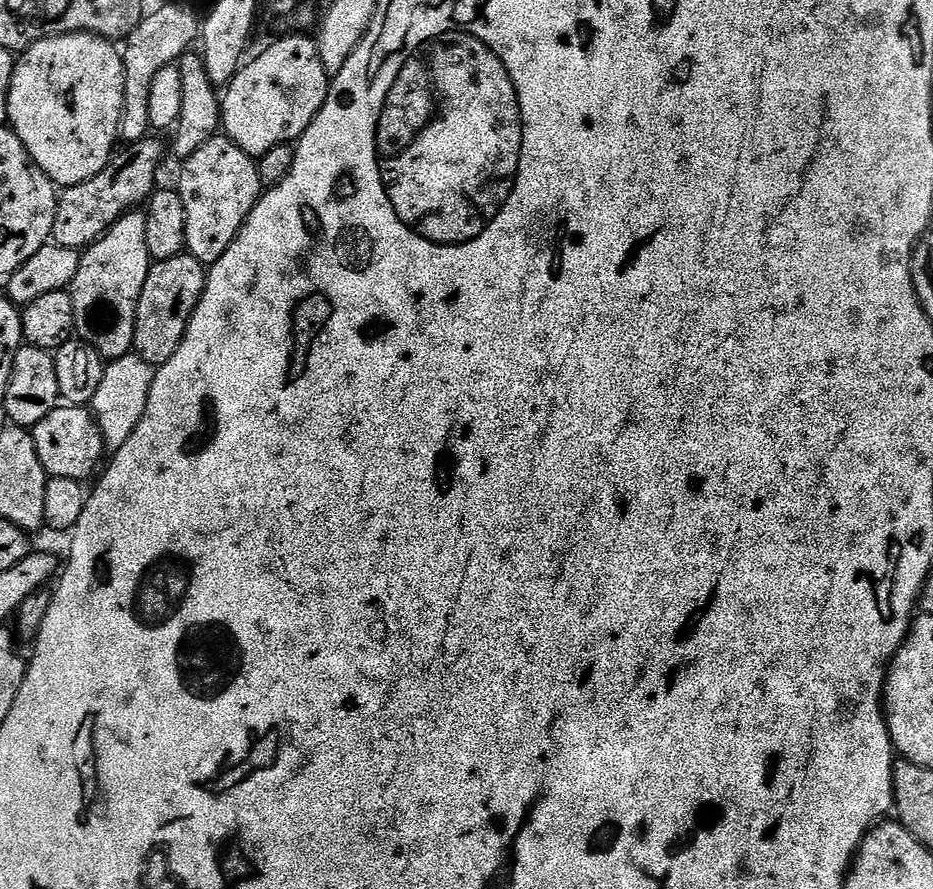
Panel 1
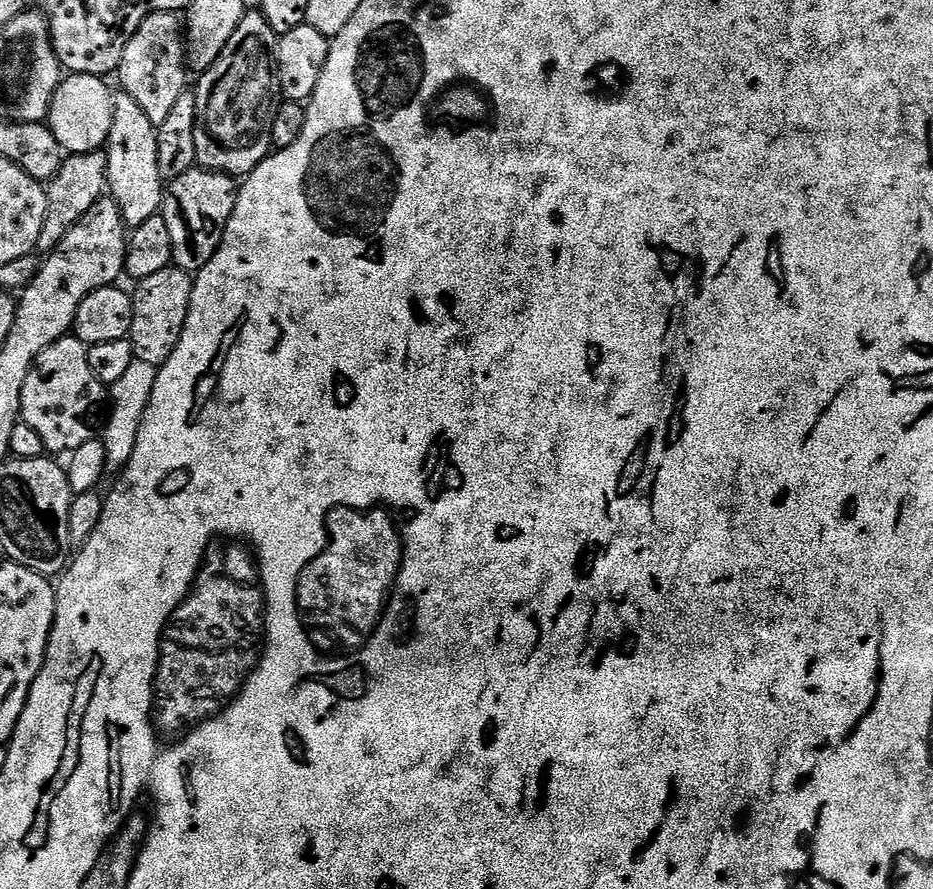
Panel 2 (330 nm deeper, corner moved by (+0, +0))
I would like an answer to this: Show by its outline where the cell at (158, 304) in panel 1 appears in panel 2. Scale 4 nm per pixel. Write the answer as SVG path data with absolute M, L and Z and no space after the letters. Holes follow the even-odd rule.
M173 266L158 270L158 274L135 285L136 292L131 293L134 322L130 326L128 339L132 342L137 360L150 362L150 366L159 369L170 358L170 354L174 354L174 346L178 346L178 338L182 338L182 330L186 326L193 279L193 273Z

